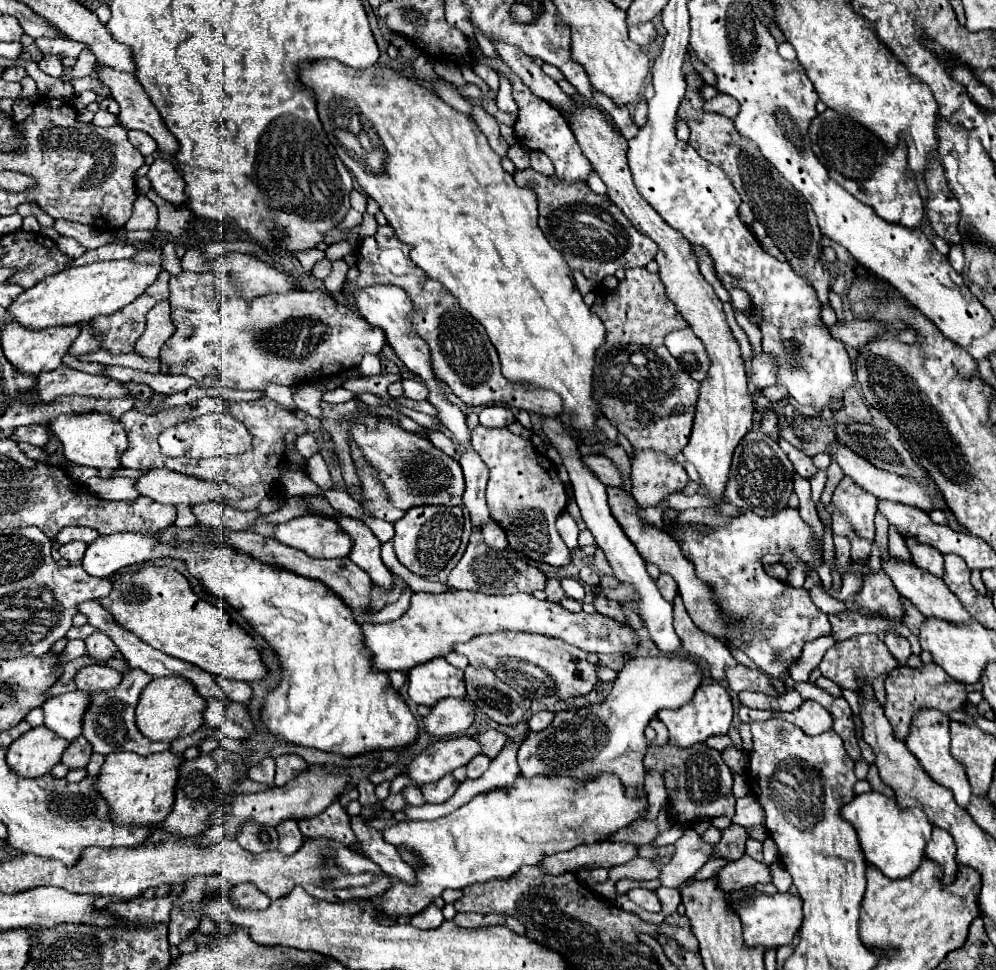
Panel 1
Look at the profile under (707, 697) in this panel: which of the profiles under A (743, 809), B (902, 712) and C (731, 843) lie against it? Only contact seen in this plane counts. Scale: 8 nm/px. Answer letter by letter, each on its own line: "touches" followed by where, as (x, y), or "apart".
A: apart
B: apart
C: apart

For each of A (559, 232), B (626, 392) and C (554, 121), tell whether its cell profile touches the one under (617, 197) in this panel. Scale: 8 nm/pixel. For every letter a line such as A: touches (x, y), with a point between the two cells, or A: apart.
A: touches (633, 225)
B: touches (672, 301)
C: touches (576, 139)

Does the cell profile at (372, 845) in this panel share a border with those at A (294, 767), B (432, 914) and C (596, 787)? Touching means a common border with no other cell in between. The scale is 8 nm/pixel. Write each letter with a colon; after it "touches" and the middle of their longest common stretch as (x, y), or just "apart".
A: apart
B: apart
C: touches (403, 880)

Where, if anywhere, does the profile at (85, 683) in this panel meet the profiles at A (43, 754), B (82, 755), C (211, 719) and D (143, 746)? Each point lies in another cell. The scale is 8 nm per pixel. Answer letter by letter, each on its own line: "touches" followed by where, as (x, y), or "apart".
A: apart
B: apart
C: apart
D: touches (108, 689)

